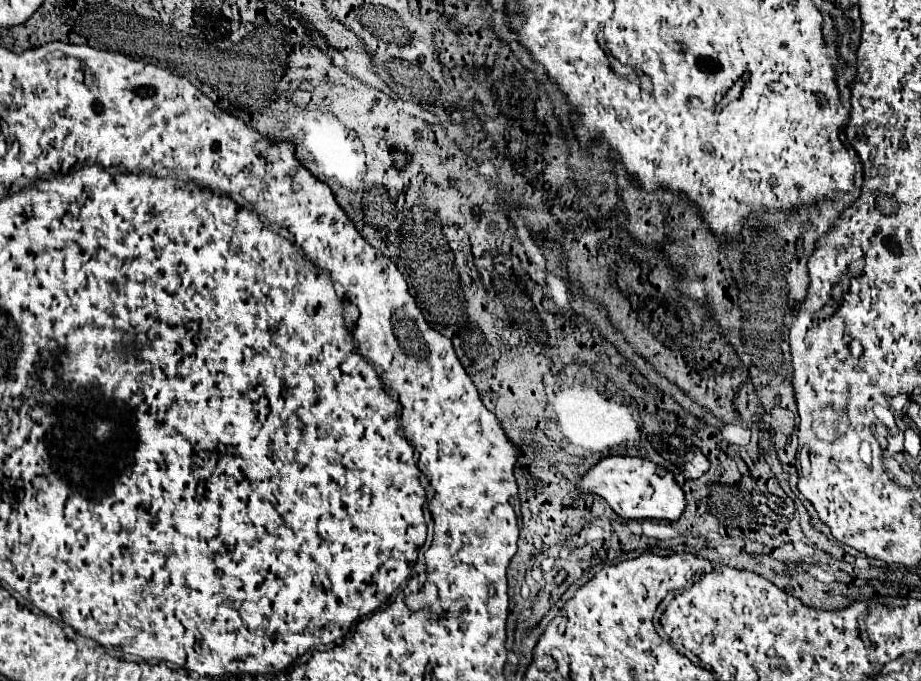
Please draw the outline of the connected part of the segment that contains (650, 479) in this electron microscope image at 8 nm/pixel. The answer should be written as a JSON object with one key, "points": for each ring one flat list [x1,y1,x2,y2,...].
{"points":[[607,456,599,460,589,474,583,476,581,492,595,492,621,516,629,520,667,520,675,522,683,516,687,500,673,474,645,458,633,456]]}

